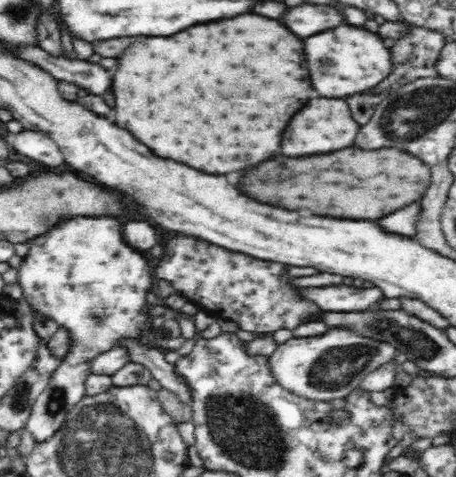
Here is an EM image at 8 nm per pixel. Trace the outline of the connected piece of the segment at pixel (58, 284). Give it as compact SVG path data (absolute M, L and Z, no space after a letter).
M81 217L67 219L61 225L55 225L47 233L37 236L31 243L28 254L23 257L17 273L17 283L23 289L23 300L29 304L33 312L39 312L45 318L57 322L58 327L69 330L71 345L62 358L61 365L52 373L46 388L34 400L30 416L26 419L26 430L33 435L37 443L51 439L66 420L68 411L86 395L85 382L90 364L87 359L93 358L102 351L122 346L121 340L137 338L147 329L145 325L149 314L144 311L149 303L145 295L151 289L153 273L147 259L133 251L121 233L119 221L111 217Z

